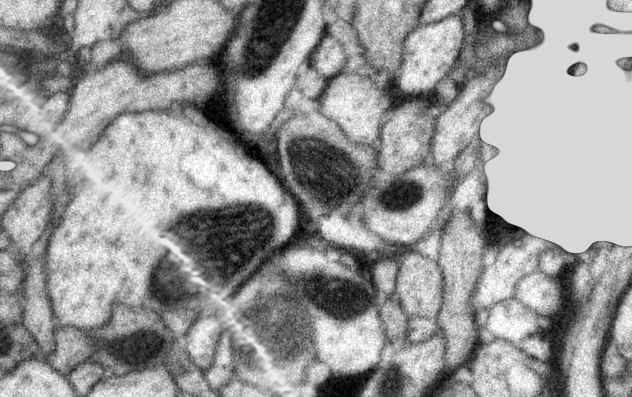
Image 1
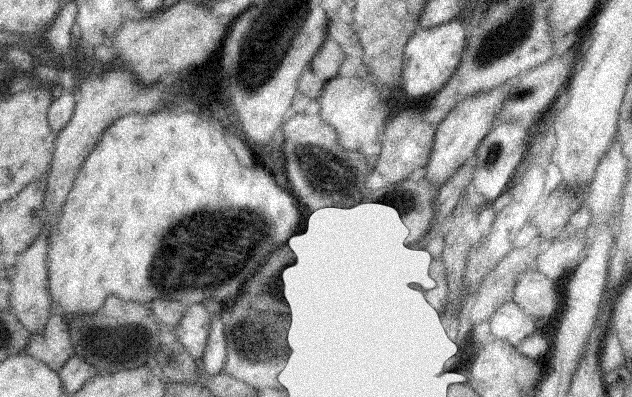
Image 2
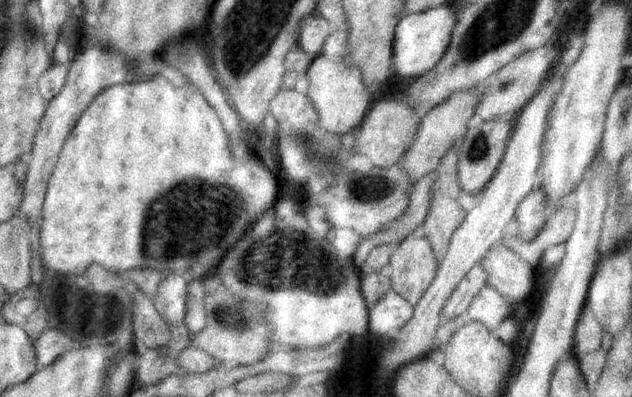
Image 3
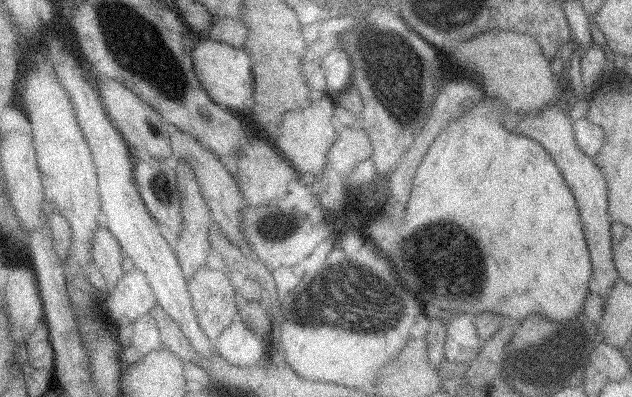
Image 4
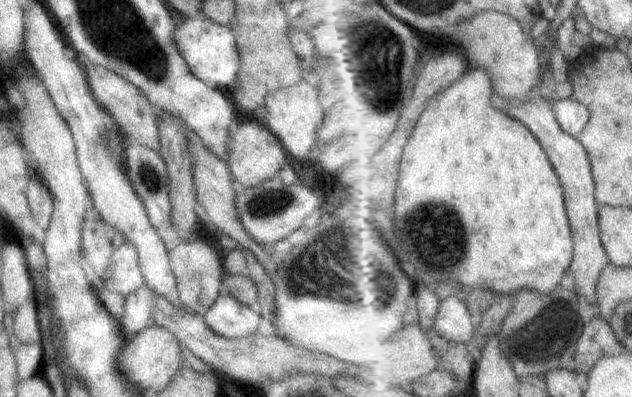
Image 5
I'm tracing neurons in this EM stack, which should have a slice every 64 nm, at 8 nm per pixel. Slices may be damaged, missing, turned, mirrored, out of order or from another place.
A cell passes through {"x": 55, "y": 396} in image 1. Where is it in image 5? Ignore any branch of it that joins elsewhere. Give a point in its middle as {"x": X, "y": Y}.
{"x": 631, "y": 391}

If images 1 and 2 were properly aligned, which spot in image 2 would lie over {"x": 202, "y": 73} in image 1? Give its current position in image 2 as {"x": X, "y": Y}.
{"x": 207, "y": 77}

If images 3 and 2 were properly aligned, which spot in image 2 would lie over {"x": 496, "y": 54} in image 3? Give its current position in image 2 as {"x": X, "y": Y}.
{"x": 504, "y": 68}

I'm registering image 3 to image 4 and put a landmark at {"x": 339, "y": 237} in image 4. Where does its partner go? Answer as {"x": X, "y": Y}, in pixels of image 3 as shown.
{"x": 294, "y": 196}

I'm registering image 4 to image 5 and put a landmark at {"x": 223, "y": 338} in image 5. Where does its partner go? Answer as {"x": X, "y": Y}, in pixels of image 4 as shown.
{"x": 236, "y": 361}

